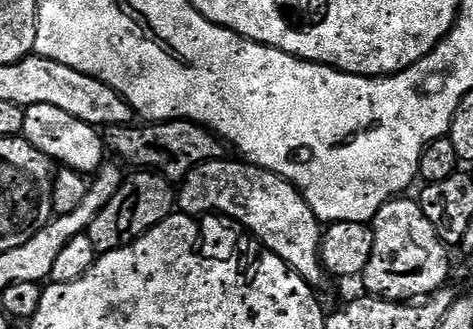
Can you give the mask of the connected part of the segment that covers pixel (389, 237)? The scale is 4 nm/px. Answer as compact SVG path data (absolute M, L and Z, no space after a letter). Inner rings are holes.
M409 196L392 198L374 216L372 223L375 248L371 248L371 260L367 260L367 268L363 275L363 281L370 295L375 298L386 298L389 302L413 302L414 300L428 299L430 294L442 289L449 278L449 254L450 247L431 228L431 220L423 216L423 208L420 201L409 199Z

